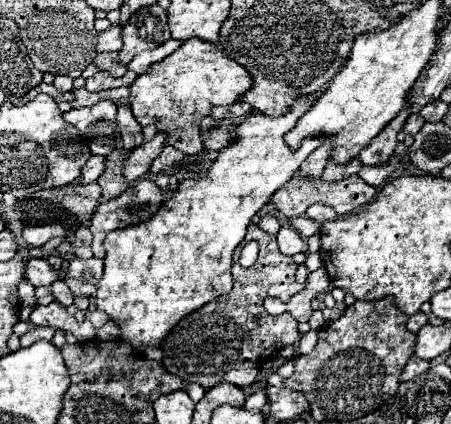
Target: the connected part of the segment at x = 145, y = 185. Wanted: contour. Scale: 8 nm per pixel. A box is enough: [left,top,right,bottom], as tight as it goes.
[90,179,164,257]

